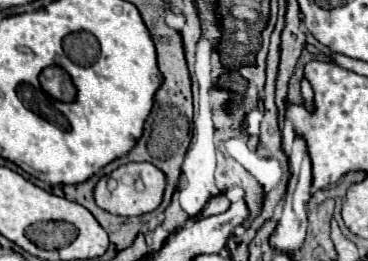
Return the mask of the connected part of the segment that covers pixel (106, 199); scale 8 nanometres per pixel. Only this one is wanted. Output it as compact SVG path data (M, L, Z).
M127 163L119 169L115 169L111 175L101 177L93 195L95 195L95 201L101 209L105 209L109 213L115 213L115 215L131 217L131 215L143 215L143 213L149 213L149 211L157 209L163 201L165 185L167 185L167 177L155 165Z

